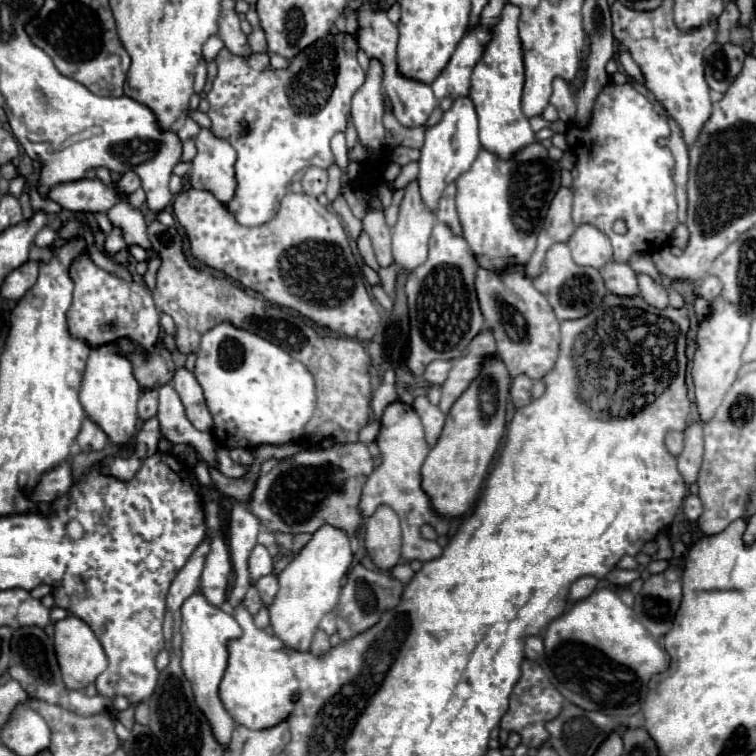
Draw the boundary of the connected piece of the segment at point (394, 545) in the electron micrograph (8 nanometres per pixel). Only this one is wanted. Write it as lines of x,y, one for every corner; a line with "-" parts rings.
379,507
367,519
365,547
379,569
393,569
401,559
401,525
391,507

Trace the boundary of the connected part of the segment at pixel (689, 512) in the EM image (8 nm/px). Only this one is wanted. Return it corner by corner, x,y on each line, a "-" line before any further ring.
687,495
685,497
685,501
683,501
683,513
685,513
685,517
689,521
697,521
699,519
699,515
703,513
703,505
701,505
697,495

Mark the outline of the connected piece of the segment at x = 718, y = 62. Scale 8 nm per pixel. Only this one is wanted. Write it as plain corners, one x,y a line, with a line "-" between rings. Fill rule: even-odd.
713,43
705,49
705,79
713,91
725,93
739,75
745,61
745,51
733,43

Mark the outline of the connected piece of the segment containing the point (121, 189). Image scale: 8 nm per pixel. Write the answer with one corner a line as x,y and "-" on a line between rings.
127,171
109,187
103,185
99,179
61,183
51,189
49,199
57,201
63,209
73,213
105,213
119,201
119,193
133,193
139,187
139,175
135,171

